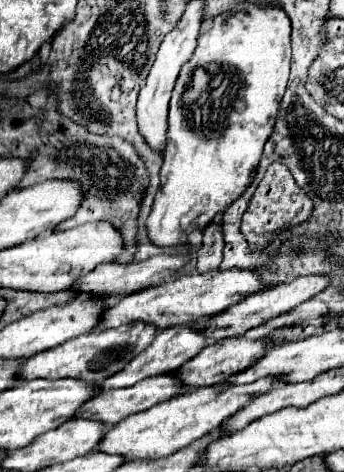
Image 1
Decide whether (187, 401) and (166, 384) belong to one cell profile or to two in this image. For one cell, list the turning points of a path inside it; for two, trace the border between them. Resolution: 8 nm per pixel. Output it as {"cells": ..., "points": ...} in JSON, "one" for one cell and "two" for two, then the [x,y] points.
{"cells":"two","points":[[107,427],[118,425],[118,422],[129,418],[132,414],[142,413],[144,410],[149,410],[162,402],[170,401],[186,390]]}

